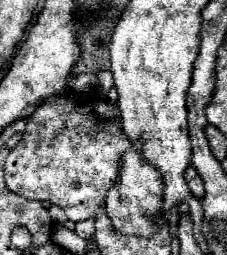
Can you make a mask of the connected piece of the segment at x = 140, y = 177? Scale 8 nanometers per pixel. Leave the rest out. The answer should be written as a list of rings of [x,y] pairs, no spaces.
[[[130,148],[122,156],[120,172],[114,180],[114,186],[108,190],[108,196],[106,196],[106,212],[108,212],[114,228],[120,234],[136,234],[136,236],[144,236],[144,238],[152,236],[152,232],[156,232],[158,228],[152,224],[150,214],[160,216],[162,190],[164,190],[164,184],[160,180],[160,174],[152,166],[142,162],[138,152],[134,152]]]

